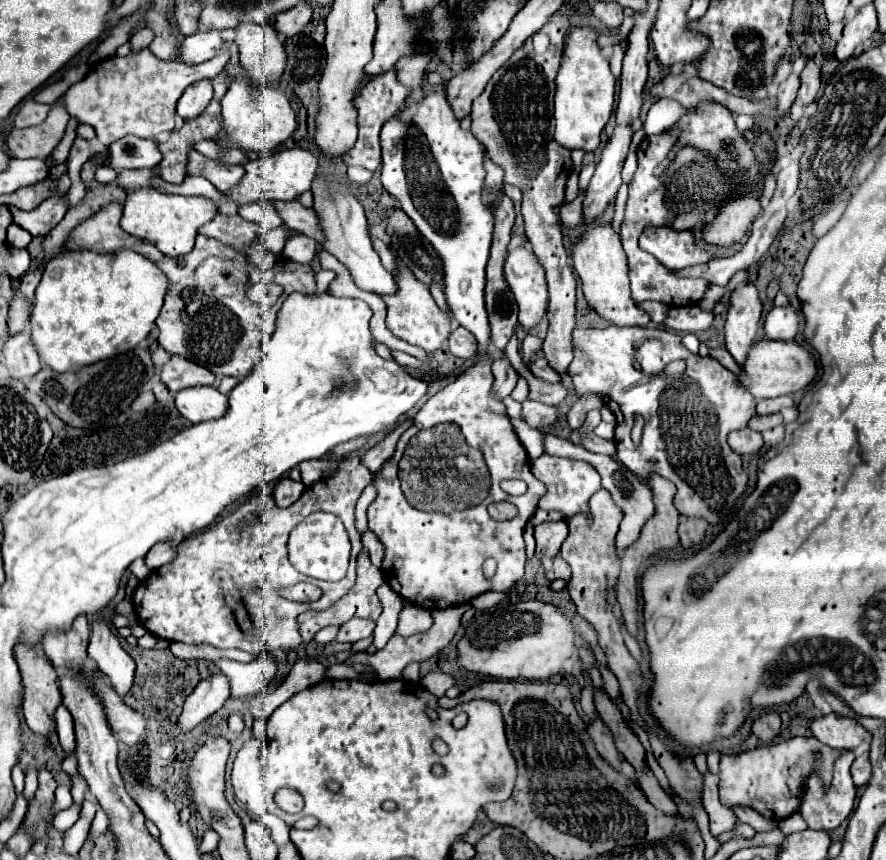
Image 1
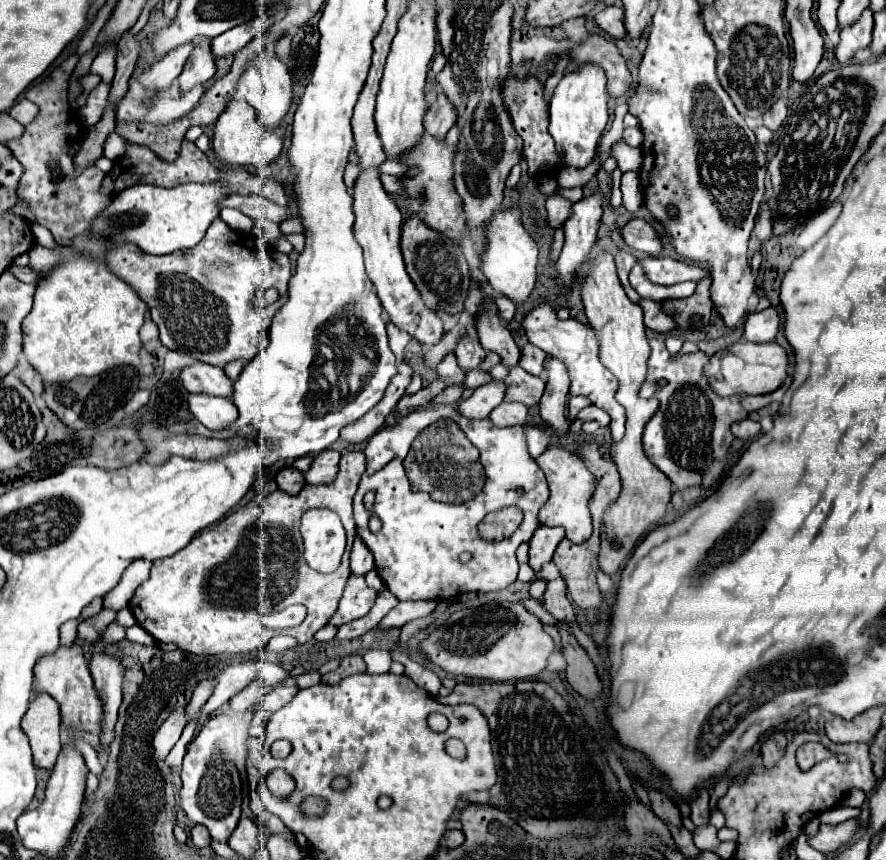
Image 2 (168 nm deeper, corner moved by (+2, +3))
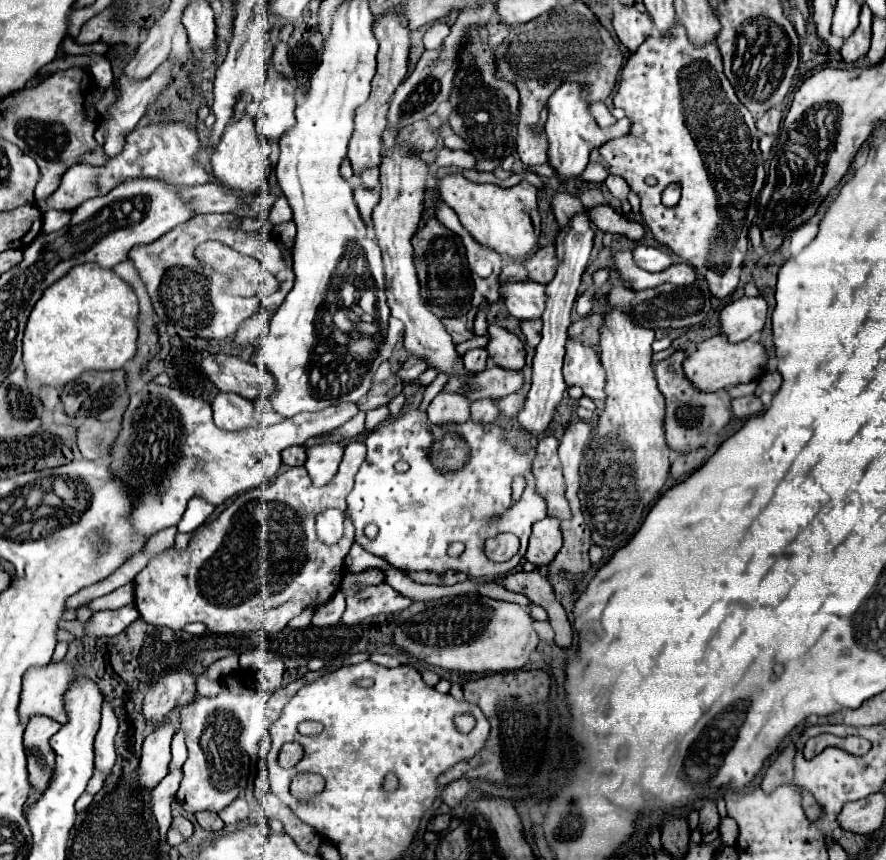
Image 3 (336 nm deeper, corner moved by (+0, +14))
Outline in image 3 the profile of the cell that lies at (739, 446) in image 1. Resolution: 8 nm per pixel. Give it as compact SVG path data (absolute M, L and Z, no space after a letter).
M756 395L750 397L740 397L740 399L732 399L732 411L738 419L750 419L754 415L758 415L762 411L762 403Z

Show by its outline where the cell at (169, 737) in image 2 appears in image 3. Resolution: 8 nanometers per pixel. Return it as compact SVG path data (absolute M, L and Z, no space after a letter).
M172 723L158 725L142 745L142 759L138 769L138 783L146 789L154 789L158 781L166 775L168 763L172 759L170 755L170 741L176 727Z

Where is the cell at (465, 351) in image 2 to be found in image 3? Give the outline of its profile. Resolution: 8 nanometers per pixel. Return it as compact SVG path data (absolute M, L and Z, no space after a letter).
M480 347L480 349L470 349L464 357L464 369L466 371L472 371L472 373L478 373L486 367L486 361L488 361L488 351L486 347Z

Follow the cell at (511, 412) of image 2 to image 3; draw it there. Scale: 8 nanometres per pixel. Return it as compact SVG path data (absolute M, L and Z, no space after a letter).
M478 399L472 403L470 407L472 421L482 421L482 423L492 423L500 417L500 409L498 409L498 401L492 399Z

